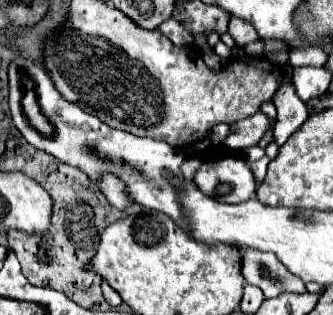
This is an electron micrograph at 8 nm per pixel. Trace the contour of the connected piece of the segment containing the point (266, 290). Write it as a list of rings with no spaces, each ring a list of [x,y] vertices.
[[[239,249],[243,257],[243,277],[247,283],[259,287],[263,295],[277,297],[283,291],[305,291],[305,283],[299,277],[287,273],[283,263],[273,253],[261,253],[255,249]]]

